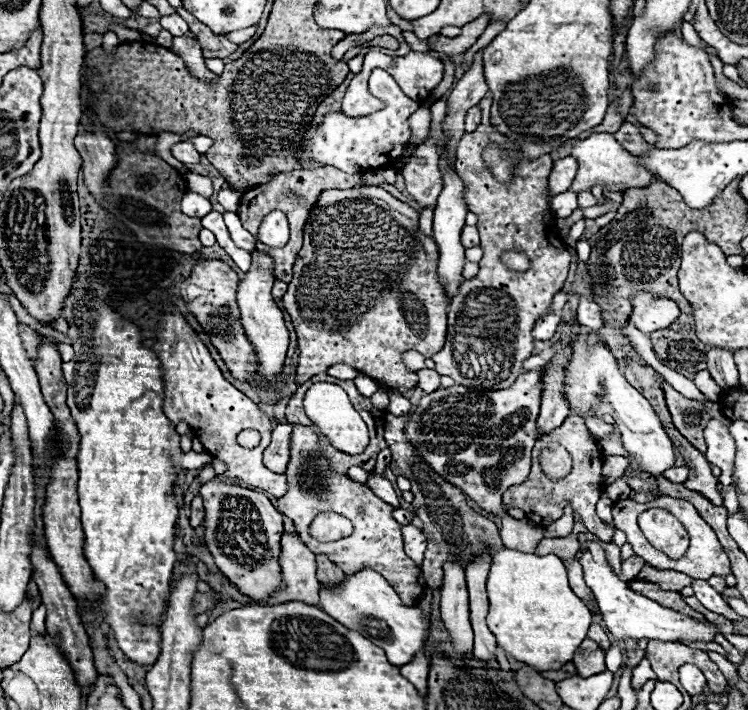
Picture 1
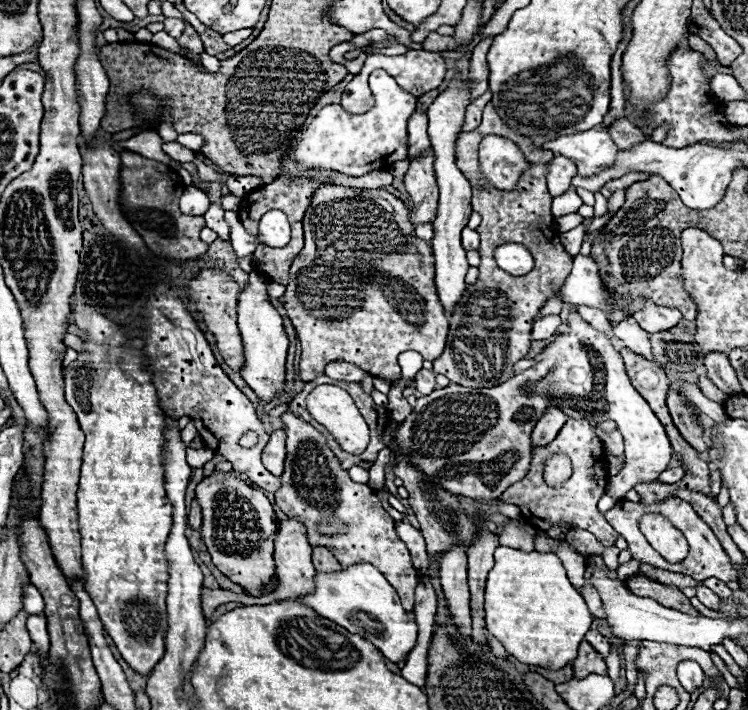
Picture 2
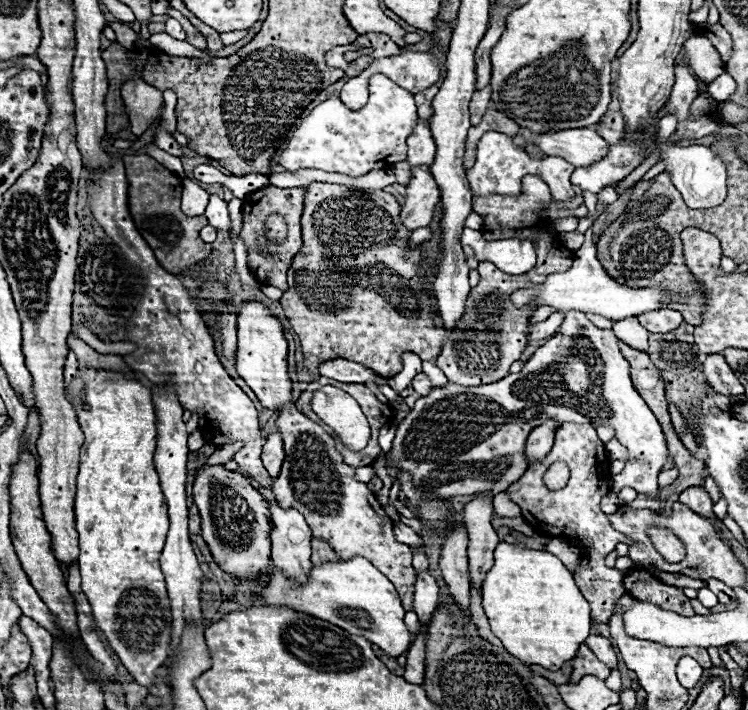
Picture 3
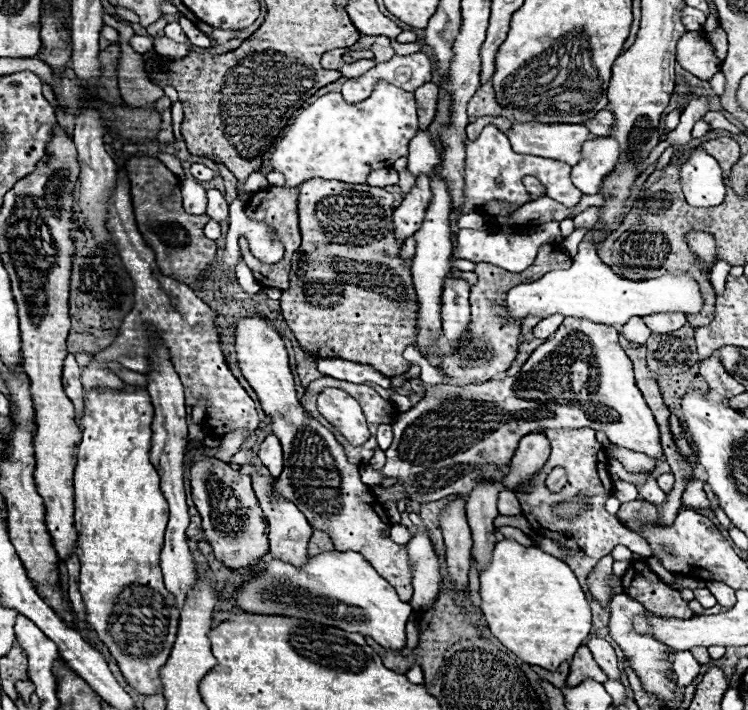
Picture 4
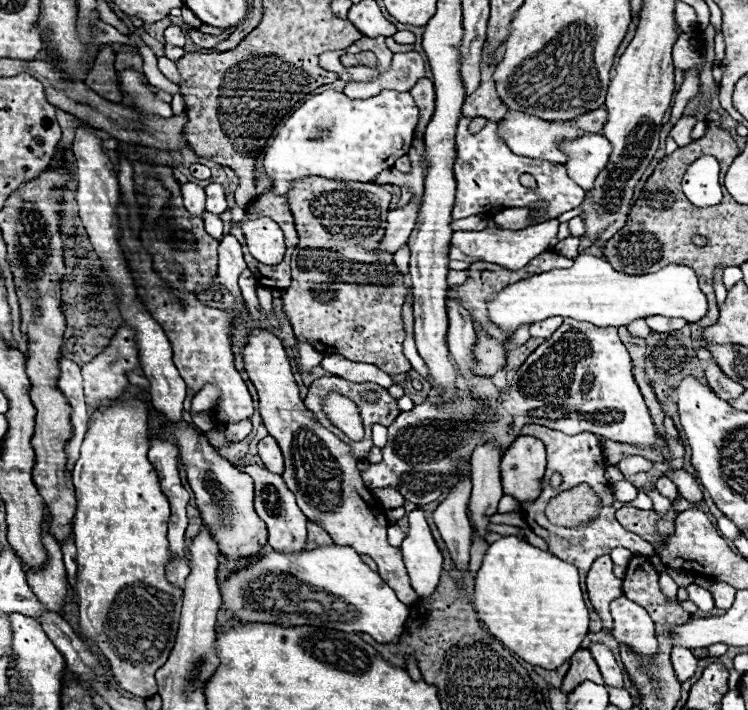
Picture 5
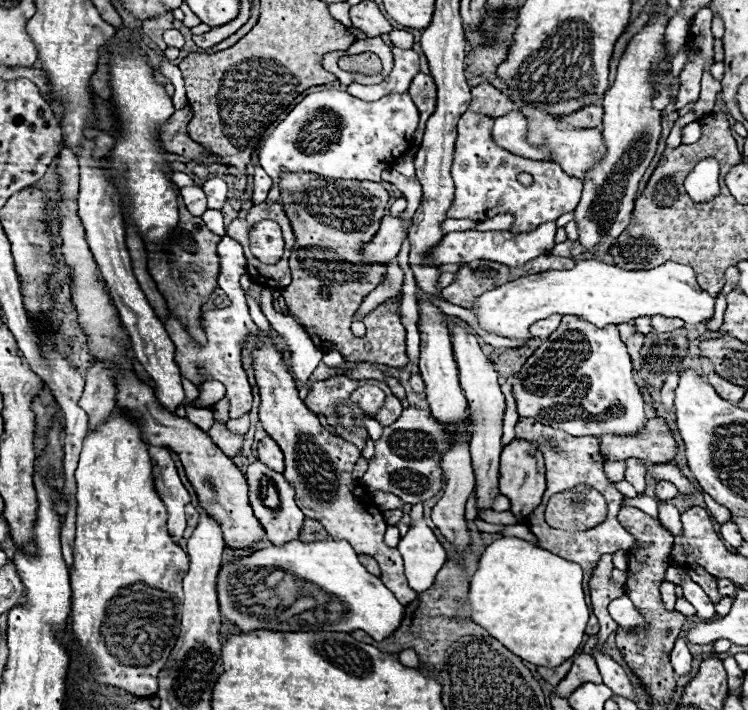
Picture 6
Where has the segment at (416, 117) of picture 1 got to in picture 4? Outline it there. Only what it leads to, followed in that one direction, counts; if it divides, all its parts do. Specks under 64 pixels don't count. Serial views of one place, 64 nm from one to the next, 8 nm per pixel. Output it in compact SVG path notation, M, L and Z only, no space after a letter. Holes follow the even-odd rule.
M418 130L418 134L410 140L407 157L408 169L414 176L420 172L430 174L434 170L438 164L438 152L430 140L428 130Z

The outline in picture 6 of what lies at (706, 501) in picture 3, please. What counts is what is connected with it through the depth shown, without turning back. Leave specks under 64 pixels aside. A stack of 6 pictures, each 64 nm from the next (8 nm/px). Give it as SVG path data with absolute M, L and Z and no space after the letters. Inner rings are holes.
M660 464L660 466L658 466L658 478L660 478L660 480L672 482L682 494L698 494L698 492L700 492L700 490L696 490L696 488L692 486L692 482L680 472L678 466Z

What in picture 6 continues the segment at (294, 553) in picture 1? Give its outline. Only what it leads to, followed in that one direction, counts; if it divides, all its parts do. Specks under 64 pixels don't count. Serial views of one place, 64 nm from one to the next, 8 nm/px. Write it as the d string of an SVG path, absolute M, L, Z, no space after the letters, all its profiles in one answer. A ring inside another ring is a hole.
M252 462L246 470L246 478L250 484L250 506L264 526L266 534L270 536L272 544L286 544L288 540L296 540L302 534L302 524L304 524L304 514L294 502L294 488L290 482L284 478L284 474L270 470L262 462ZM272 502L272 504L266 504Z

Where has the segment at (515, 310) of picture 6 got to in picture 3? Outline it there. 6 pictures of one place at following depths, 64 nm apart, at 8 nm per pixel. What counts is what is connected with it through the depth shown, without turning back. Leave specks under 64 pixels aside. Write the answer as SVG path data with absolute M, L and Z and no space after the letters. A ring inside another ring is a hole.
M592 227L584 234L584 244L578 252L574 252L574 266L568 272L560 274L550 274L544 284L540 284L534 290L518 290L512 294L512 302L522 308L524 304L530 304L534 300L536 306L554 306L560 312L570 312L570 310L580 310L580 312L592 312L600 314L612 322L624 320L628 316L638 316L642 312L654 310L654 308L664 308L660 304L662 298L662 288L628 288L618 282L614 282L602 268L602 264L596 258L596 246L592 242Z

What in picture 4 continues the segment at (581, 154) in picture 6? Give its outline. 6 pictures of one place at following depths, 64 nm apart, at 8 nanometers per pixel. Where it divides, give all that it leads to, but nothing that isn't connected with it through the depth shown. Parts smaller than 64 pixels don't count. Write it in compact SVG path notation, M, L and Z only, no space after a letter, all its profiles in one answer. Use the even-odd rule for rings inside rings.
M594 138L584 144L582 154L582 162L572 166L572 182L584 194L598 194L600 180L616 170L620 146L612 138Z

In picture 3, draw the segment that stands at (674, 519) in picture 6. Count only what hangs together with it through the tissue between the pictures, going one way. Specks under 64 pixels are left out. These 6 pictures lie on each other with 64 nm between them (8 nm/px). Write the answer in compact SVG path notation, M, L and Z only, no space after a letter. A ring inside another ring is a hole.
M568 312L564 324L560 326L560 332L536 350L522 372L508 374L500 382L484 386L464 388L450 382L444 388L432 388L428 396L416 400L414 408L408 412L402 424L398 424L392 450L388 452L390 466L394 470L410 472L414 476L414 486L422 486L438 494L440 498L476 496L484 492L500 494L506 492L506 488L520 480L520 476L526 472L528 462L522 454L522 448L526 446L528 434L538 424L544 424L550 418L576 424L588 422L594 426L612 424L616 430L616 438L628 448L630 460L636 460L626 462L626 468L620 474L612 476L612 492L618 494L624 486L630 486L636 492L658 496L656 478L668 460L668 446L656 416L632 386L628 362L620 354L616 342L618 338L612 330L596 328L582 312ZM542 366L546 368L542 370ZM488 402L494 402L500 408L488 408Z

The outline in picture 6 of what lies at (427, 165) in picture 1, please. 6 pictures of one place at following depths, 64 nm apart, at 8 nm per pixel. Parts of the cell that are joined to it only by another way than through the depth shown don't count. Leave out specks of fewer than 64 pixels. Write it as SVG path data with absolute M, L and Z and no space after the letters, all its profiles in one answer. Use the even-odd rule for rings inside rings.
M386 214L380 226L380 232L374 236L372 242L368 242L364 246L364 256L370 258L368 264L388 264L388 260L392 260L398 252L400 246L404 242L404 238L408 236L408 226L402 224L402 214Z

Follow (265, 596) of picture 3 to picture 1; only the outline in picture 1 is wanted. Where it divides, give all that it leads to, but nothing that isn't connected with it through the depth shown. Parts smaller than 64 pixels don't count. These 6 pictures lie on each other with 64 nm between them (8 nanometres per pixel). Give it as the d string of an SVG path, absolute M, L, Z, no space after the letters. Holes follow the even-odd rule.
M364 568L346 578L344 584L336 588L320 588L320 610L328 612L334 620L344 626L362 632L376 646L384 648L388 662L394 666L404 666L414 660L414 656L426 648L430 634L430 618L418 606L404 606L394 588L374 570Z

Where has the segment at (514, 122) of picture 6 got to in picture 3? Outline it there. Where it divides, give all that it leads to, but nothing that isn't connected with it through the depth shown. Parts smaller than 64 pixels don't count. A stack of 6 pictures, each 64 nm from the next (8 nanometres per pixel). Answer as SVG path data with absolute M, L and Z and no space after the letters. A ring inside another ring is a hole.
M520 128L514 144L518 148L524 148L526 142L536 144L547 156L566 158L576 166L594 164L608 154L608 142L594 128L574 128L546 134L532 134L530 130Z

